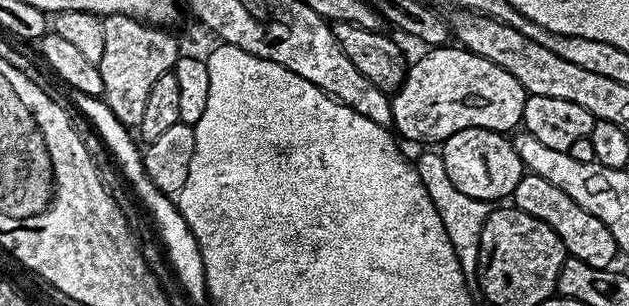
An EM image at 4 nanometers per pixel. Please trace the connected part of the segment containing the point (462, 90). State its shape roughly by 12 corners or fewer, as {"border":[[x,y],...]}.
{"border":[[458,45],[408,66],[391,99],[403,139],[508,134],[526,91]]}

